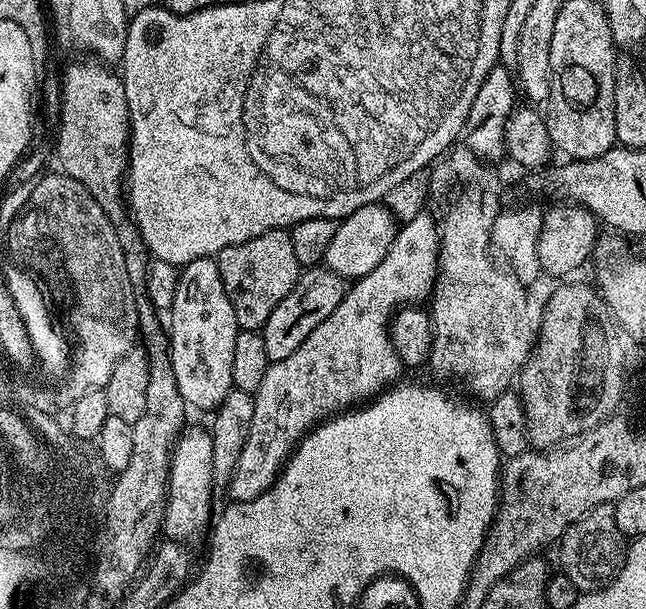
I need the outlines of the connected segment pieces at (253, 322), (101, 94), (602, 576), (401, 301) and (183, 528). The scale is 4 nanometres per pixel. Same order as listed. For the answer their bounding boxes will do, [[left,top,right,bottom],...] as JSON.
[[215,228,302,332],[54,59,150,294],[558,504,626,593],[226,210,439,504],[163,427,214,542]]

